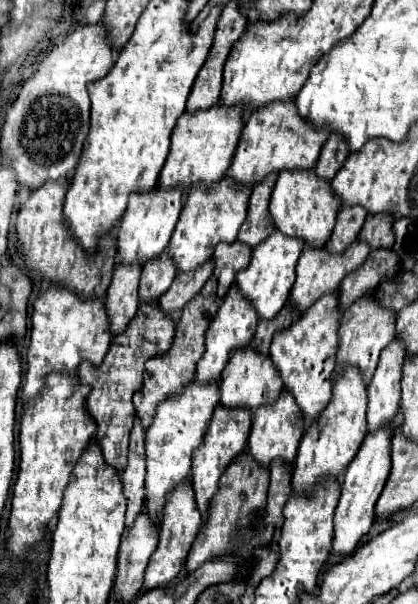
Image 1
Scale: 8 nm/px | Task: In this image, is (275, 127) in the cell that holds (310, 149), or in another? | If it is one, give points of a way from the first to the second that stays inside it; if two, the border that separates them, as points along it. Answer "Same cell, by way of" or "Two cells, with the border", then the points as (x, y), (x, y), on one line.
Same cell, by way of (294, 153), (285, 151), (272, 131)

